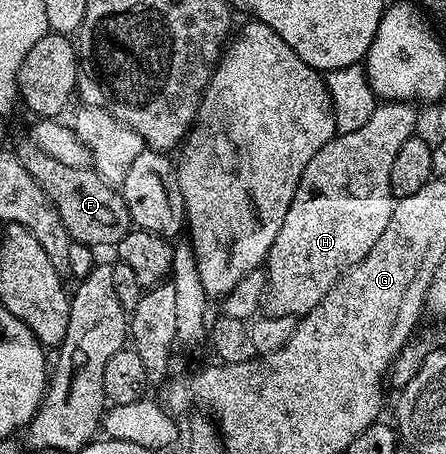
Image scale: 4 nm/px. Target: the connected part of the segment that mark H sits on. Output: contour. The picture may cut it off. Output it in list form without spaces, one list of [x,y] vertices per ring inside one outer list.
[[[405,100],[376,103],[373,110],[373,118],[369,118],[369,122],[365,122],[365,126],[360,126],[358,130],[353,130],[352,132],[338,133],[328,144],[321,146],[321,150],[317,150],[317,154],[313,154],[313,158],[309,158],[309,166],[305,166],[305,170],[301,174],[301,182],[297,182],[297,190],[293,194],[293,202],[289,202],[289,214],[285,214],[285,222],[281,222],[281,230],[277,230],[277,238],[273,238],[273,246],[269,250],[265,261],[267,274],[265,308],[270,315],[298,318],[305,315],[309,310],[313,310],[313,306],[317,306],[317,302],[321,302],[321,298],[325,298],[325,294],[329,294],[331,287],[352,266],[359,264],[361,258],[365,258],[365,254],[369,254],[369,250],[373,250],[373,245],[377,242],[377,238],[381,238],[381,234],[385,231],[385,225],[389,223],[389,214],[393,214],[395,209],[397,198],[391,192],[393,158],[397,158],[397,150],[401,150],[401,145],[411,136],[416,135],[417,128],[415,128],[415,123],[418,122],[419,116],[415,113],[415,108],[416,105],[414,103]]]

